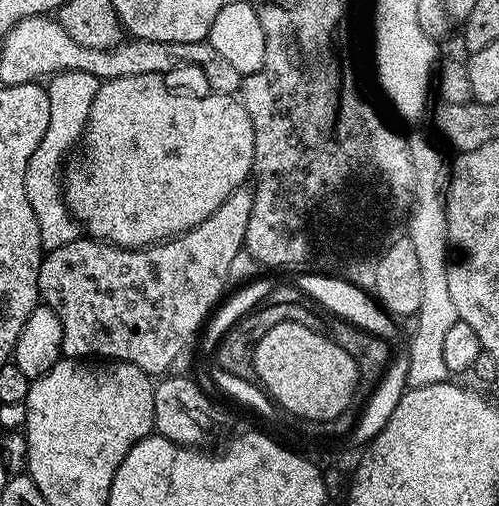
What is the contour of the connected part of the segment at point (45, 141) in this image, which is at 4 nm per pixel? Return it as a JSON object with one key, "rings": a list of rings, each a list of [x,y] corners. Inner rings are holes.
{"rings":[[[67,71],[54,74],[45,85],[49,95],[49,127],[45,127],[45,135],[41,135],[41,143],[37,143],[37,151],[29,155],[29,163],[25,167],[25,199],[29,199],[29,207],[33,207],[33,215],[37,215],[37,231],[41,231],[41,247],[44,254],[57,251],[57,247],[65,247],[65,243],[73,243],[81,236],[81,226],[68,211],[67,203],[63,199],[63,175],[65,162],[69,157],[67,152],[71,148],[74,150],[86,134],[87,120],[100,84],[96,77],[85,71]]]}

